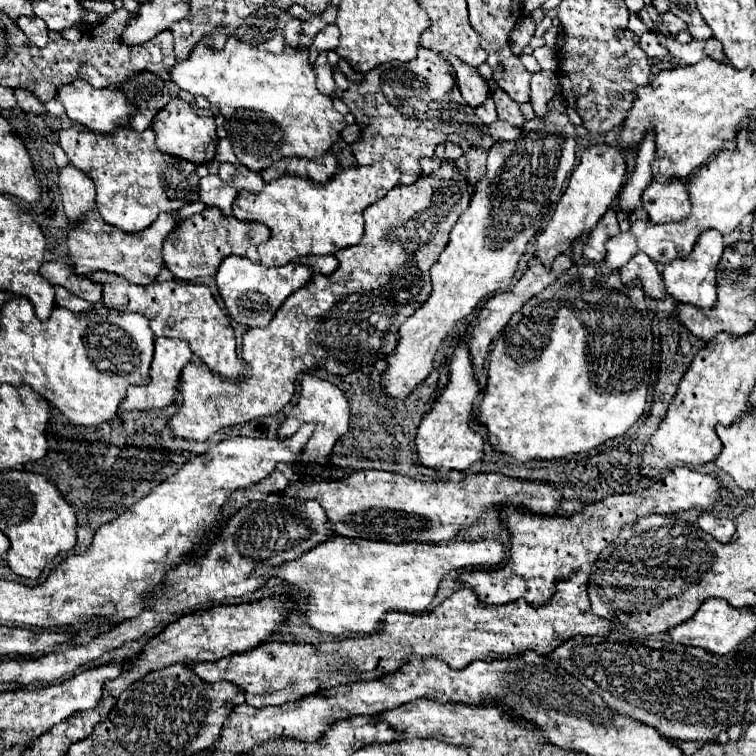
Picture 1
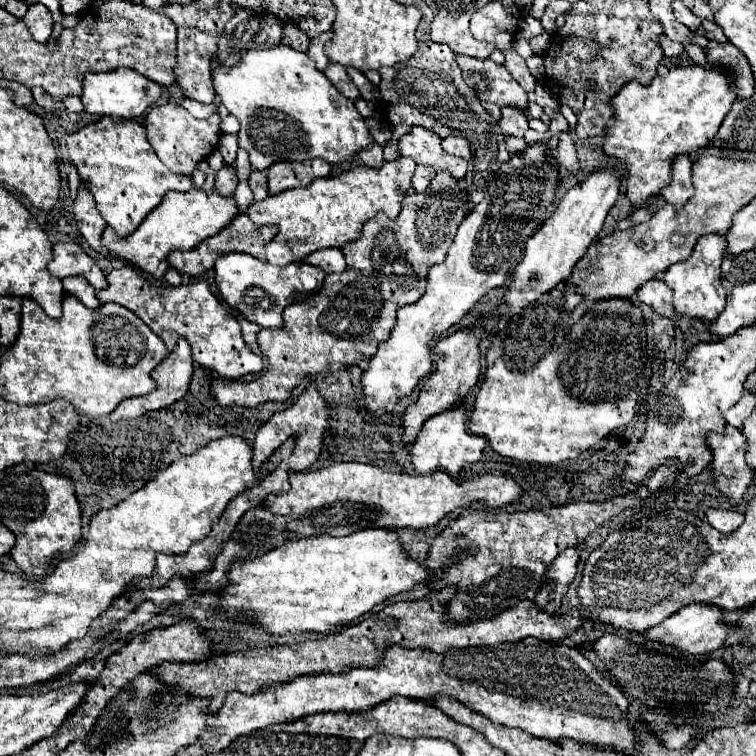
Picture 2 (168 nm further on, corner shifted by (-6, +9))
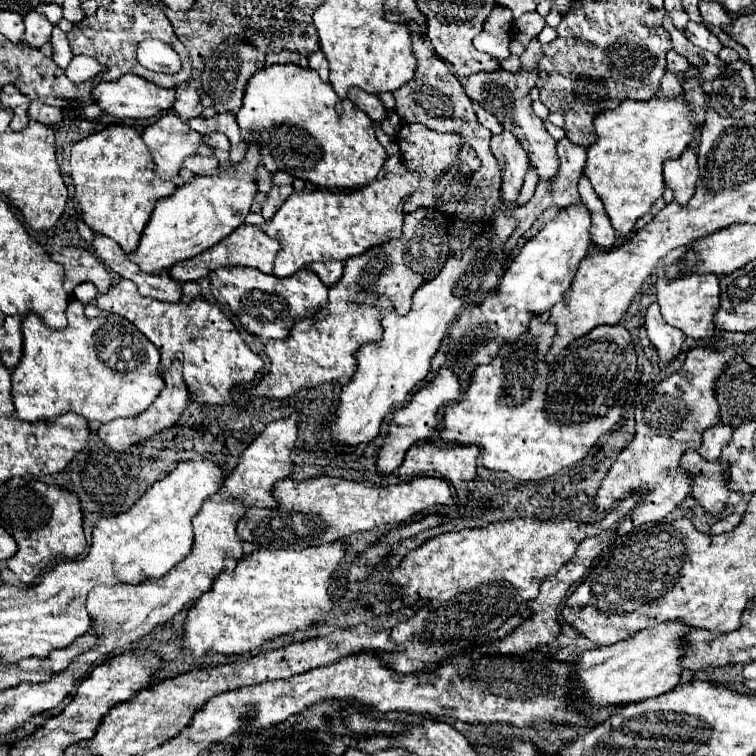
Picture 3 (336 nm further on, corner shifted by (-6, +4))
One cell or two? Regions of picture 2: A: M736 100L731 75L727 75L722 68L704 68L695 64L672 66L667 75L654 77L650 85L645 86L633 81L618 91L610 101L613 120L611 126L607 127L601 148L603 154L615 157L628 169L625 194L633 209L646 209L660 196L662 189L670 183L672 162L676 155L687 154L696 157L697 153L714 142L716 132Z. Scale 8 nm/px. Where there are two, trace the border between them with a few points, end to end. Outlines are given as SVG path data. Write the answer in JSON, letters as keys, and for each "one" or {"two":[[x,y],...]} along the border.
{"A":"one"}

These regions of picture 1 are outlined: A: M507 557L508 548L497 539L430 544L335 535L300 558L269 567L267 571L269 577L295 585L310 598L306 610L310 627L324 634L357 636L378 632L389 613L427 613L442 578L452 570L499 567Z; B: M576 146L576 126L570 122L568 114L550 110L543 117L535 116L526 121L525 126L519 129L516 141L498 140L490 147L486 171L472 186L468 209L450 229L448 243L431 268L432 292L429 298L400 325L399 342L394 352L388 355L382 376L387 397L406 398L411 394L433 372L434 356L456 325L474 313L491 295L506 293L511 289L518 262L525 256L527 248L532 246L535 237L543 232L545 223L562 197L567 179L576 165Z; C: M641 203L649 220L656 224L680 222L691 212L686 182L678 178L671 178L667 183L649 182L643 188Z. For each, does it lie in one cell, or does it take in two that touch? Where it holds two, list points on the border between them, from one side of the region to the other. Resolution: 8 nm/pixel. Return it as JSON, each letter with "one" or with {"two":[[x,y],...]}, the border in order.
{"A":"one","B":"one","C":"one"}

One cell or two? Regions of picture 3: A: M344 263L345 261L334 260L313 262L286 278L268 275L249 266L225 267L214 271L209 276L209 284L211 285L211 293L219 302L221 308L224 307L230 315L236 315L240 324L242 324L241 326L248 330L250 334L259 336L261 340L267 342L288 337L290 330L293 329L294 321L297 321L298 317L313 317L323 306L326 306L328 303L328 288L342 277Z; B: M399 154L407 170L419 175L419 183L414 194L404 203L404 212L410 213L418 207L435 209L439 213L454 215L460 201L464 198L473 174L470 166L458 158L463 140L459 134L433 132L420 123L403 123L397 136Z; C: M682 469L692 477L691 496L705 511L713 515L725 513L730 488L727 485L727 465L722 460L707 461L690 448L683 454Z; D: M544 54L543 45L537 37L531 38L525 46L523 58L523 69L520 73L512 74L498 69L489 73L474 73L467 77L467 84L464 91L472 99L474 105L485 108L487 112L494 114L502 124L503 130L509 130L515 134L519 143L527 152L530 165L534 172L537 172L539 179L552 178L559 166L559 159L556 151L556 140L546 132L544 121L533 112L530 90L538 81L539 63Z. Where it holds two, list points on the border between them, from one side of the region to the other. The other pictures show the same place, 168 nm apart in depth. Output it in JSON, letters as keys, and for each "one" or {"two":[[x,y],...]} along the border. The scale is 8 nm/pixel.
{"A":{"two":[[308,266],[318,276],[328,287]]},"B":"one","C":"one","D":"one"}

